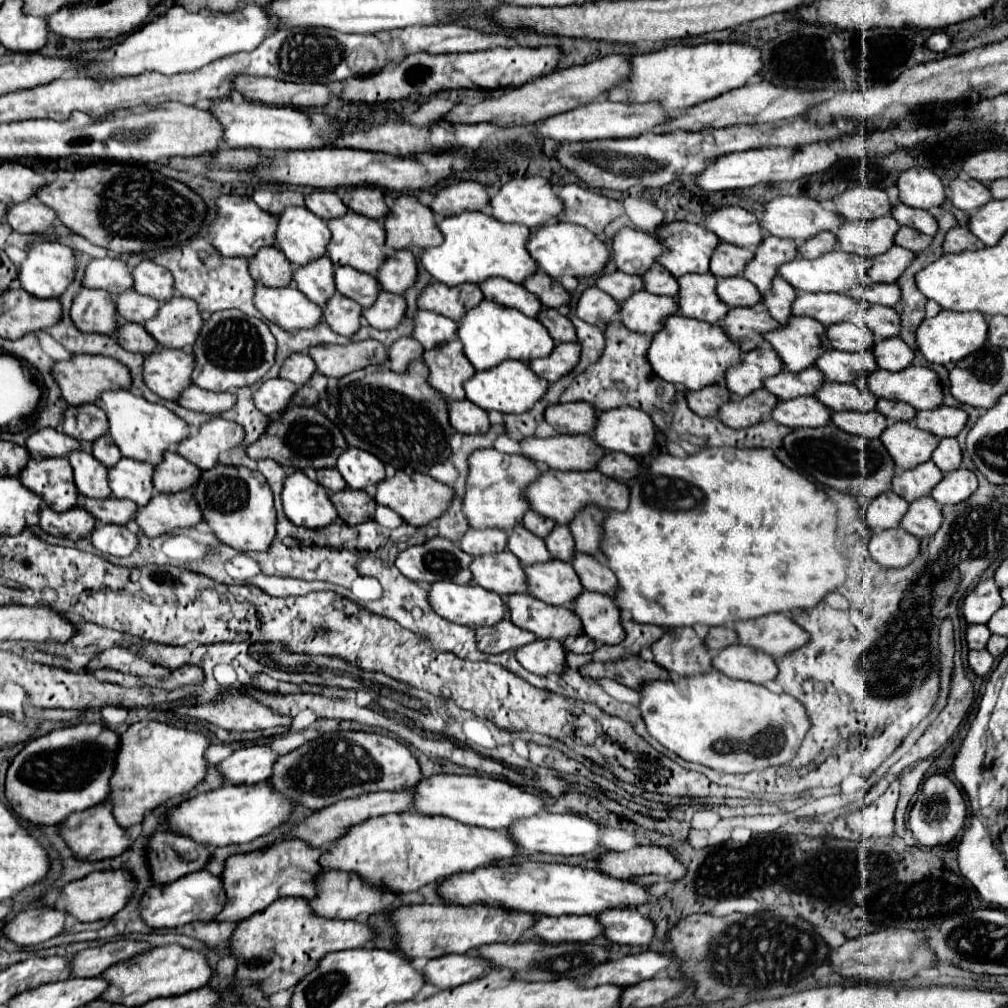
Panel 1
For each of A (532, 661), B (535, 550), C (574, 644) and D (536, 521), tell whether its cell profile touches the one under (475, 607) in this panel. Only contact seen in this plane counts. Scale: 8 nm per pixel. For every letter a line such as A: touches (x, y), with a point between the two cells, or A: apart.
A: apart
B: apart
C: apart
D: apart

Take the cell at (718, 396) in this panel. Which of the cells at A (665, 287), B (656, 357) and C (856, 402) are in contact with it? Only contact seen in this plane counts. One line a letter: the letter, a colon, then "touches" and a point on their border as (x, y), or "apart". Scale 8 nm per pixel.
A: apart
B: touches (704, 386)
C: apart

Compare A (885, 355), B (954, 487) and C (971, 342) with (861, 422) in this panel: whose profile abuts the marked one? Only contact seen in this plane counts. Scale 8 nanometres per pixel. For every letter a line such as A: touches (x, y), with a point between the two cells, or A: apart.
A: apart
B: apart
C: apart

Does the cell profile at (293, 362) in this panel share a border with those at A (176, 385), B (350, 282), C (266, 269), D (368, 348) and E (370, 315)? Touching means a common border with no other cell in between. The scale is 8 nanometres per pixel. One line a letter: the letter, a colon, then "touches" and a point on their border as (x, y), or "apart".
A: apart
B: apart
C: apart
D: touches (312, 361)
E: apart

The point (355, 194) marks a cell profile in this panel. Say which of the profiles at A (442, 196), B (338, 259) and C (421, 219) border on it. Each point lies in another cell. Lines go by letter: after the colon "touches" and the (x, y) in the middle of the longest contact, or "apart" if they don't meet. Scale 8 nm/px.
A: apart
B: touches (364, 215)
C: touches (387, 213)

